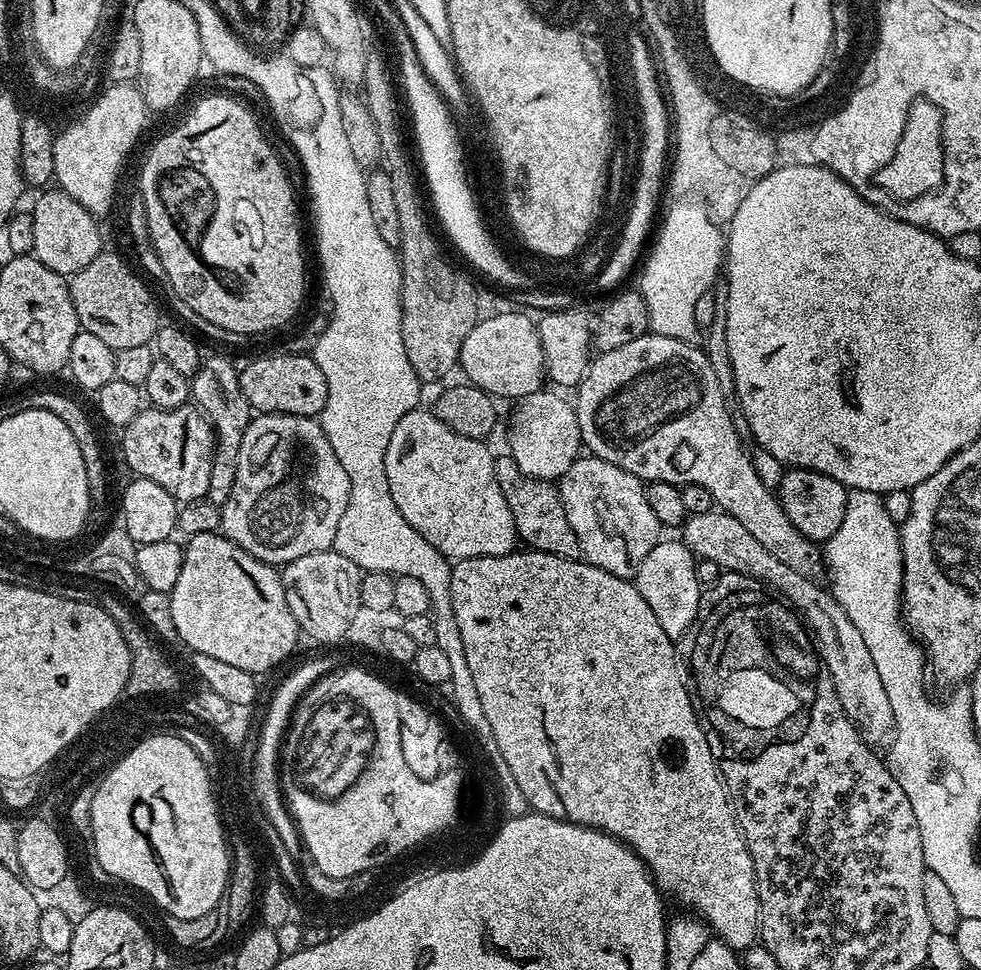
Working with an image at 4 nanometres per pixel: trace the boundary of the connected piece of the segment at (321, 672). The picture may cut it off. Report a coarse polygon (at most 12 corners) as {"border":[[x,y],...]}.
{"border":[[332,657],[290,673],[270,700],[254,750],[260,753],[262,813],[286,850],[302,841],[280,786],[280,747],[311,685],[335,671]]}

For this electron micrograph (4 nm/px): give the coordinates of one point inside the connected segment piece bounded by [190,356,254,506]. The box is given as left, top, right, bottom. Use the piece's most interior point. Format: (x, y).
(216, 386)

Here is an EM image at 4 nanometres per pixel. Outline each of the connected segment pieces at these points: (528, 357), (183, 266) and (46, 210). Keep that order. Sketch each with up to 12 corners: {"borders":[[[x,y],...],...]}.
{"borders":[[[485,315],[458,368],[510,402],[545,387],[537,321]],[[208,96],[138,194],[166,284],[248,338],[304,300],[296,192]],[[59,190],[30,209],[31,255],[71,278],[102,251],[97,217]]]}

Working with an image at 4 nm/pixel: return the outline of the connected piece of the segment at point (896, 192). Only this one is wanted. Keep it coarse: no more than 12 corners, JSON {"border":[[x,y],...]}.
{"border":[[904,110],[880,198],[916,200],[940,178],[938,112]]}

